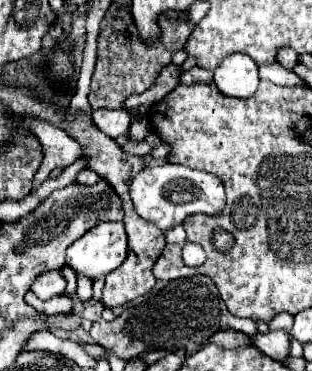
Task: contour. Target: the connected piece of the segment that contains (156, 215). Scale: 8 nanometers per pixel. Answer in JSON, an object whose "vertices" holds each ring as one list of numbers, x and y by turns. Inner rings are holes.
{"vertices":[[171,162,141,170,133,178,129,192,139,216,143,216,149,222,155,222,161,228,161,232,167,232,173,226,181,224,185,216,189,216,191,212,215,214,221,212,221,208,225,206,225,186,215,174,191,170,183,164,171,164]]}

